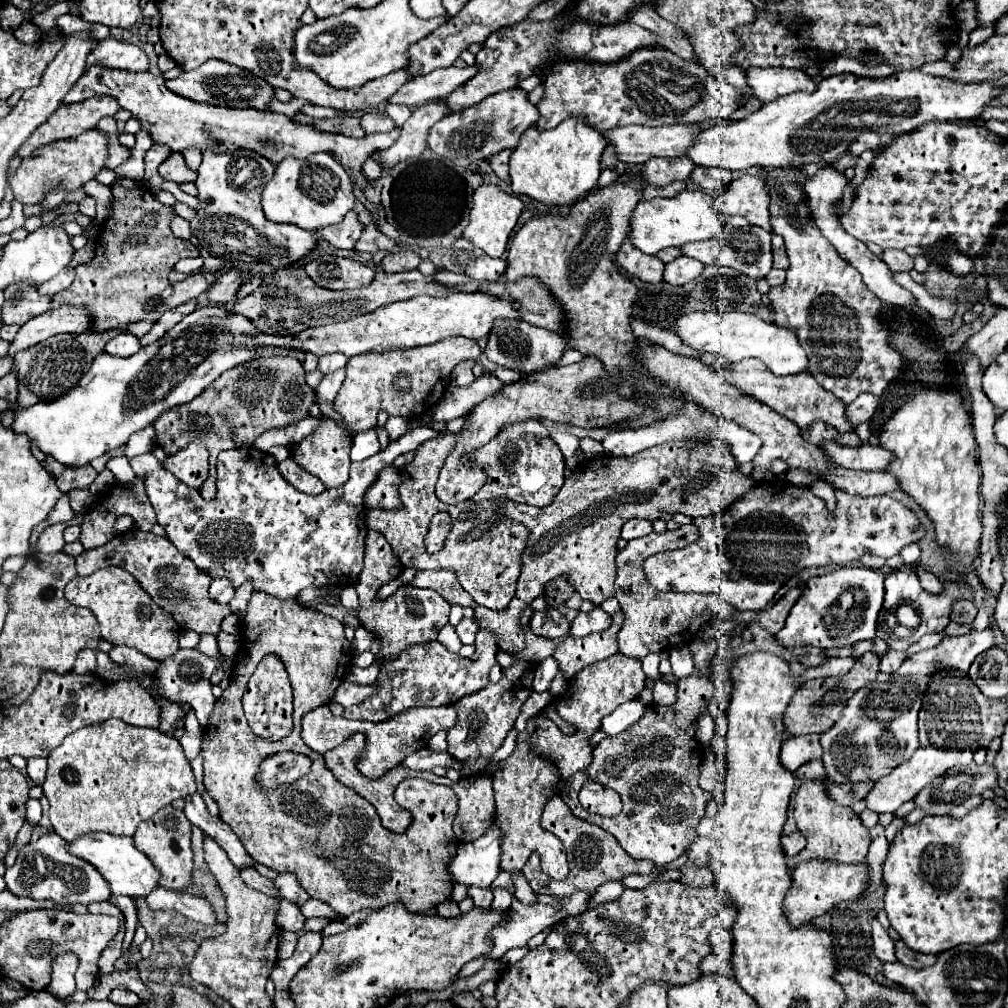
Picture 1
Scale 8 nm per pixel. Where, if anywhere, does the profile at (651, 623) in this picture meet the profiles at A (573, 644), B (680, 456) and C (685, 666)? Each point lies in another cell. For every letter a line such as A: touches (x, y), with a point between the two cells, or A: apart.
A: touches (620, 629)
B: touches (615, 573)
C: touches (676, 646)

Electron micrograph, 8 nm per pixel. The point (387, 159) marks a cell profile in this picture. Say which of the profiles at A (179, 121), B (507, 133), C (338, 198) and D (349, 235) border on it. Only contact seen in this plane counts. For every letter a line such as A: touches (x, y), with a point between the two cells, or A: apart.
A: touches (390, 146)
B: touches (432, 126)
C: apart
D: apart

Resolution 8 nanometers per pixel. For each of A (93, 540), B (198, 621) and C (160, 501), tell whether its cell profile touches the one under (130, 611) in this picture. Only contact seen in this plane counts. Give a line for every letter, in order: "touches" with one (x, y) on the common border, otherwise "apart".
A: apart
B: touches (141, 586)
C: apart

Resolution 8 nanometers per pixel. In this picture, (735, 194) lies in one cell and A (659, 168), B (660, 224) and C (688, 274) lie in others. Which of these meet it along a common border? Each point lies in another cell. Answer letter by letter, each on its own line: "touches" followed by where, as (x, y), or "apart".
A: apart
B: touches (716, 208)
C: apart

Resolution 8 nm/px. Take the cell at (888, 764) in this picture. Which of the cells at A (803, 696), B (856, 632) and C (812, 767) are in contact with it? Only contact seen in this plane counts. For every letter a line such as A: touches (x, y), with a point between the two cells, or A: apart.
A: touches (847, 703)
B: apart
C: touches (824, 768)

